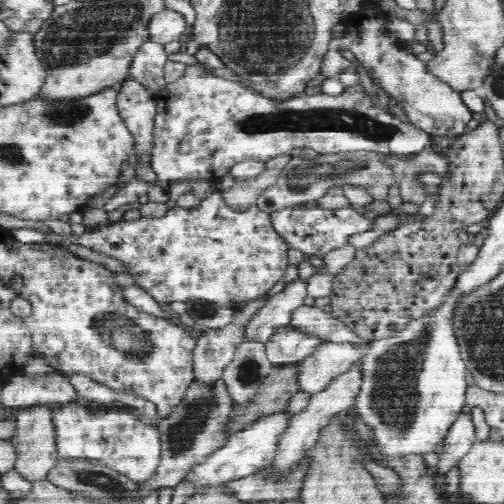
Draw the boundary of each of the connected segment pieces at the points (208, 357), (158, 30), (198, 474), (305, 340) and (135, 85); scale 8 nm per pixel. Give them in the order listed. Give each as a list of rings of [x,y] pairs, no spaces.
[[[258,297],[242,305],[240,309],[231,313],[231,321],[228,326],[220,329],[204,330],[197,338],[196,349],[193,351],[194,384],[212,386],[223,375],[223,370],[232,363],[236,348],[244,342],[245,328],[252,321],[254,314],[264,308],[266,297]]]
[[[166,8],[154,14],[148,24],[149,40],[162,44],[179,39],[184,30],[186,30],[186,18],[180,12]]]
[[[286,410],[280,411],[267,417],[259,418],[258,421],[253,422],[241,431],[231,433],[226,440],[226,444],[220,450],[214,450],[204,460],[203,464],[194,467],[190,473],[186,474],[184,479],[192,481],[194,485],[201,489],[238,480],[268,468],[274,460],[274,455],[276,455],[277,439],[280,438],[284,428],[288,426],[288,420],[292,416],[293,414],[288,413]]]
[[[289,327],[278,329],[264,344],[267,360],[273,366],[284,368],[304,361],[323,341]]]
[[[130,76],[122,82],[117,94],[116,106],[119,115],[136,139],[134,152],[141,157],[141,162],[136,169],[136,178],[152,182],[156,179],[156,173],[152,170],[149,160],[153,147],[158,102],[154,94]]]

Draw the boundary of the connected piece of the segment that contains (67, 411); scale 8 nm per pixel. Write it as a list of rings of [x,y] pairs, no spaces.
[[[79,403],[63,404],[52,412],[56,426],[59,458],[100,461],[104,466],[125,474],[130,480],[144,482],[156,474],[161,462],[161,438],[155,425],[142,423],[128,410],[92,412]]]

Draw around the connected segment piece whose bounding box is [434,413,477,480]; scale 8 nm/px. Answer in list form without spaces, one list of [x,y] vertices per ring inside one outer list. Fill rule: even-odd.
[[[460,413],[440,446],[439,462],[434,469],[436,476],[444,480],[444,474],[460,463],[476,441],[471,413]]]

